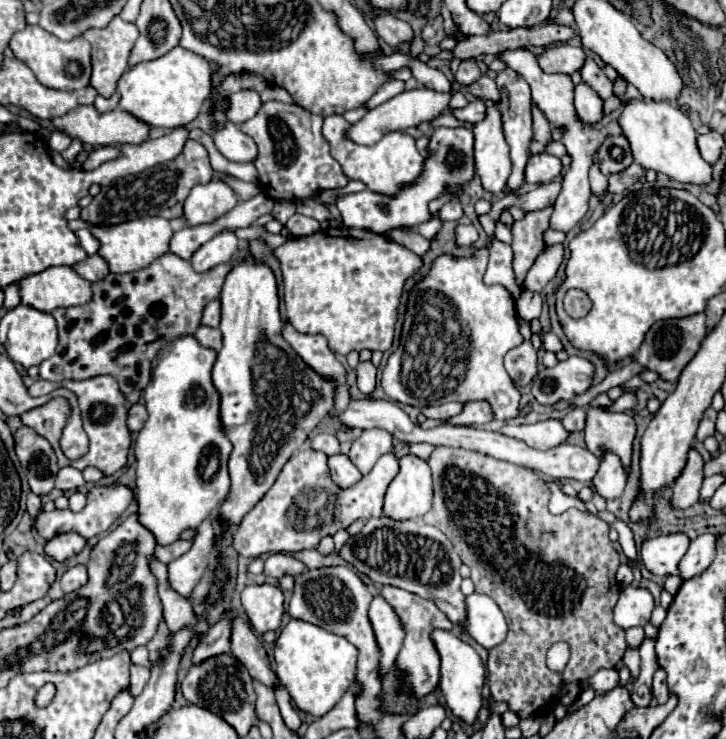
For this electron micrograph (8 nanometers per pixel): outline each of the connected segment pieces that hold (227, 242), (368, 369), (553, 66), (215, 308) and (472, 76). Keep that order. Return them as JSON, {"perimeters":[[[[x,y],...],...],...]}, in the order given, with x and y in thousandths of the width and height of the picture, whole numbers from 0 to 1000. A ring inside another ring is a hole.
{"perimeters":[[[[303,314],[284,330],[278,330],[267,346],[262,349],[262,357],[270,368],[287,368],[289,363],[317,355],[328,338],[328,322],[322,314]]],[[[496,490],[493,493],[493,525],[501,536],[510,536],[518,525],[518,498],[512,490]]],[[[766,60],[760,65],[752,65],[752,70],[741,76],[749,97],[777,97],[777,100],[788,100],[799,95],[804,78],[807,78],[804,68],[785,60]]],[[[292,406],[292,409],[281,417],[278,438],[281,438],[281,441],[289,441],[289,444],[300,444],[300,438],[303,438],[303,409],[300,409],[300,406]]],[[[639,81],[639,84],[634,84],[631,97],[628,97],[625,106],[628,106],[631,114],[647,114],[647,111],[661,106],[661,95],[658,95],[653,81]]]]}

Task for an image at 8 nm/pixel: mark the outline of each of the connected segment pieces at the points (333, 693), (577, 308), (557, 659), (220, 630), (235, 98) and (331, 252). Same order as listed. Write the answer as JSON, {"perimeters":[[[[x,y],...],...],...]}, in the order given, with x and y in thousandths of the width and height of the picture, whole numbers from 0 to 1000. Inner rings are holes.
{"perimeters":[[[[399,836],[377,874],[377,909],[391,926],[405,953],[430,969],[446,969],[485,928],[490,915],[493,880],[471,861],[455,858],[441,847]]],[[[785,392],[780,401],[777,401],[777,419],[788,428],[788,430],[802,430],[813,422],[815,417],[815,409],[810,406],[810,401],[799,392]]],[[[769,869],[762,871],[755,882],[752,897],[763,909],[774,911],[785,888],[785,877],[780,869]]],[[[306,836],[300,839],[287,858],[273,869],[267,880],[267,896],[273,899],[275,893],[284,893],[287,888],[300,888],[303,882],[317,880],[317,858],[320,858],[320,839]]],[[[333,122],[325,127],[317,127],[314,133],[314,146],[311,146],[311,160],[322,168],[333,168],[339,162],[344,162],[347,157],[353,157],[353,152],[358,149],[358,130],[355,124],[347,122]]],[[[450,307],[419,322],[402,322],[377,338],[386,355],[391,376],[391,411],[394,430],[416,452],[444,452],[460,479],[479,479],[485,474],[499,476],[532,476],[543,460],[543,441],[548,433],[548,414],[556,392],[556,382],[567,376],[581,352],[548,327],[537,327],[532,319],[507,311],[475,307]]]]}

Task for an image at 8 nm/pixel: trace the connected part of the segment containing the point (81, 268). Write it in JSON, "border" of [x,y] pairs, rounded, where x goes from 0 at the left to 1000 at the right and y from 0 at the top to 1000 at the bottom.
{"border":[[[129,344],[129,346],[121,346],[116,355],[105,357],[102,365],[121,382],[138,382],[149,373],[152,363],[149,363],[149,355],[138,346],[138,344]]]}

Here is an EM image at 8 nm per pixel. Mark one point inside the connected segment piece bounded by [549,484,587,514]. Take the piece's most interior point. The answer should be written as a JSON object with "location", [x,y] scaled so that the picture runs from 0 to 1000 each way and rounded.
{"location":[770,679]}

